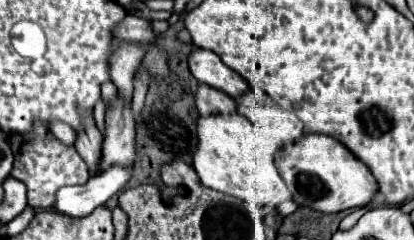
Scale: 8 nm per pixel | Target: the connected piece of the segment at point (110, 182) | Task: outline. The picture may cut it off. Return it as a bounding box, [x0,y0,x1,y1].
[55,165,133,217]

